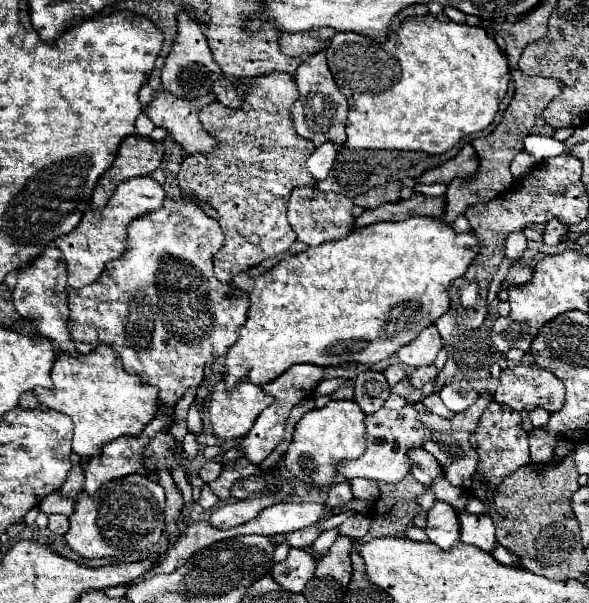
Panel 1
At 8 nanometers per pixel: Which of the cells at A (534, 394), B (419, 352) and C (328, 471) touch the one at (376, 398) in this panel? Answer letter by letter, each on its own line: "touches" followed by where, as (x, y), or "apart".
A: apart
B: apart
C: touches (359, 406)

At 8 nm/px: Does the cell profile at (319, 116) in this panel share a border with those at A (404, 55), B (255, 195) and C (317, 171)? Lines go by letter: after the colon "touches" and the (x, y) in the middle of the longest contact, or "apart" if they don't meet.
A: touches (341, 92)
B: touches (291, 119)
C: touches (329, 142)

